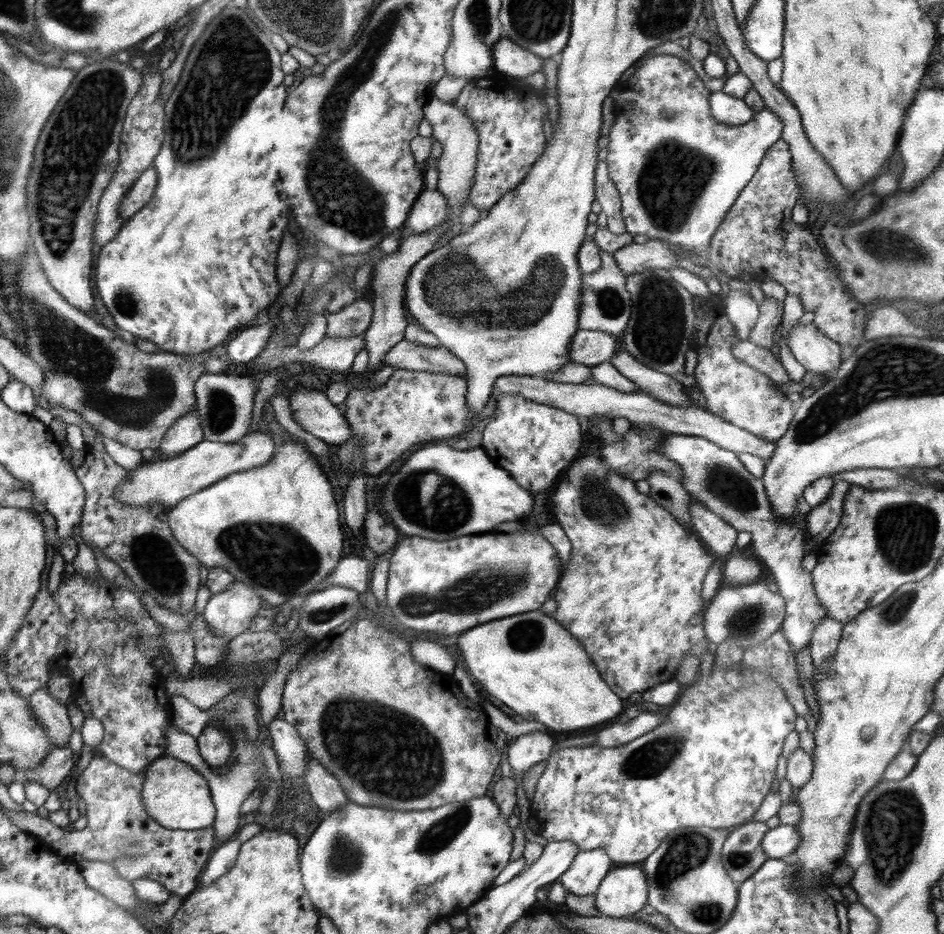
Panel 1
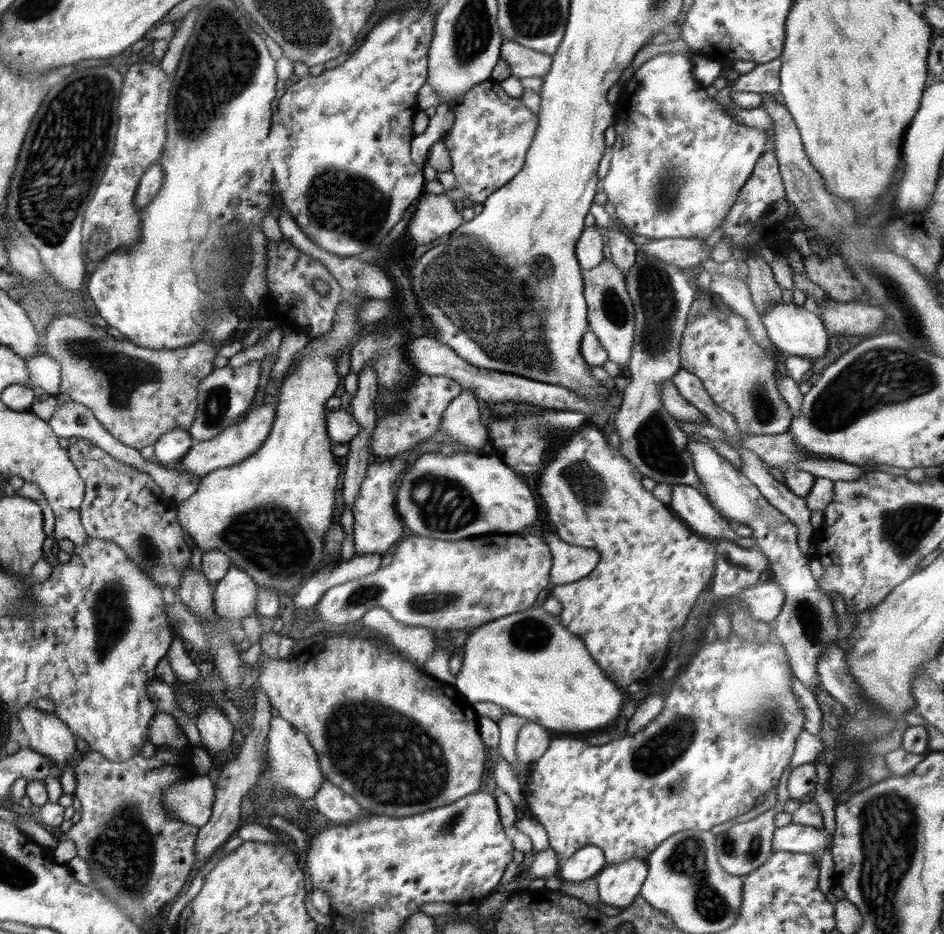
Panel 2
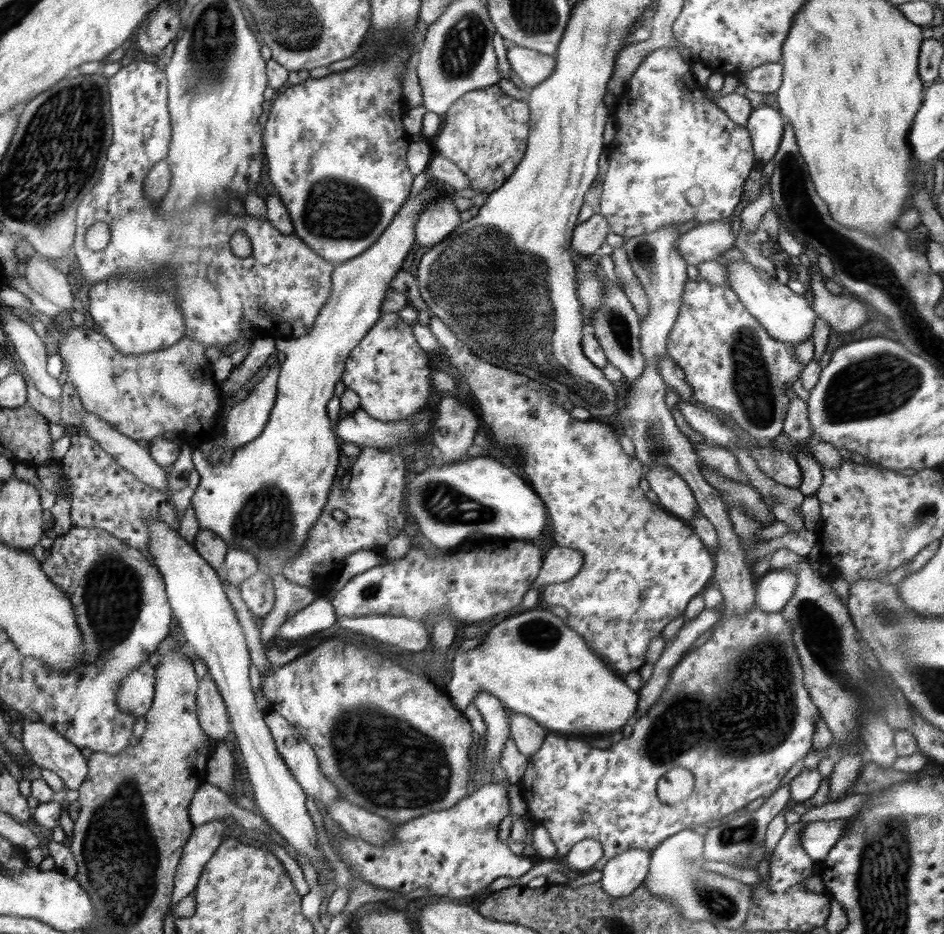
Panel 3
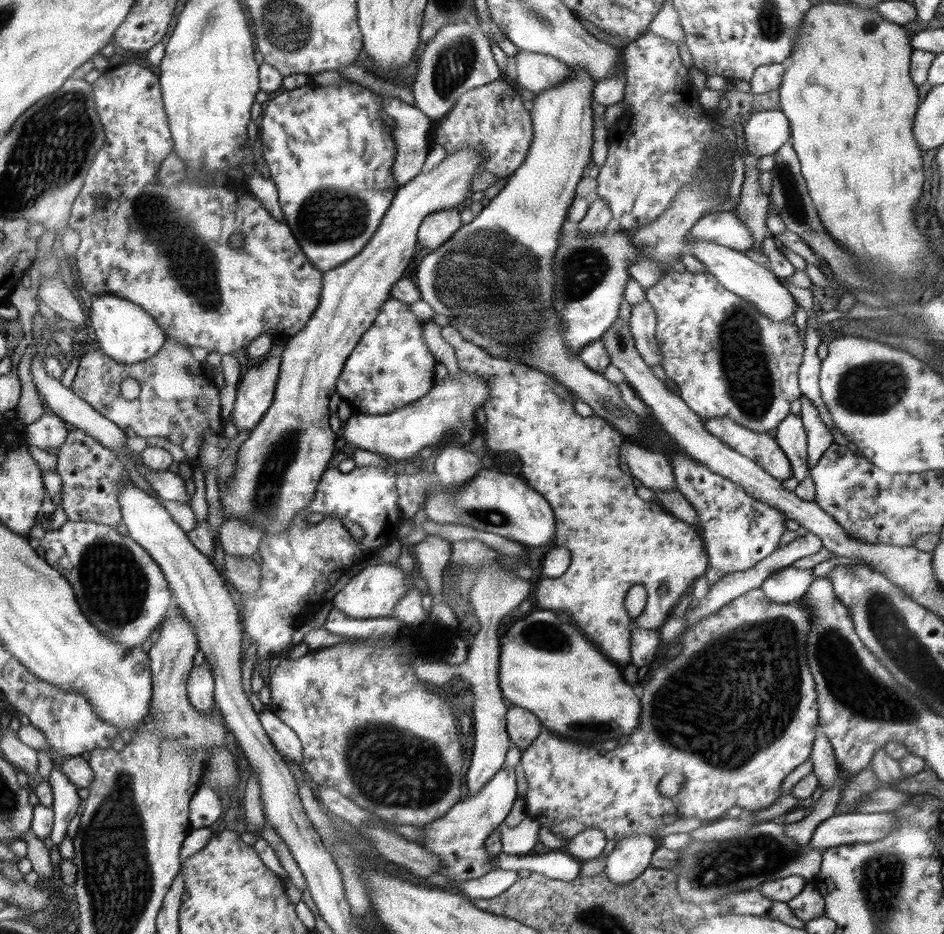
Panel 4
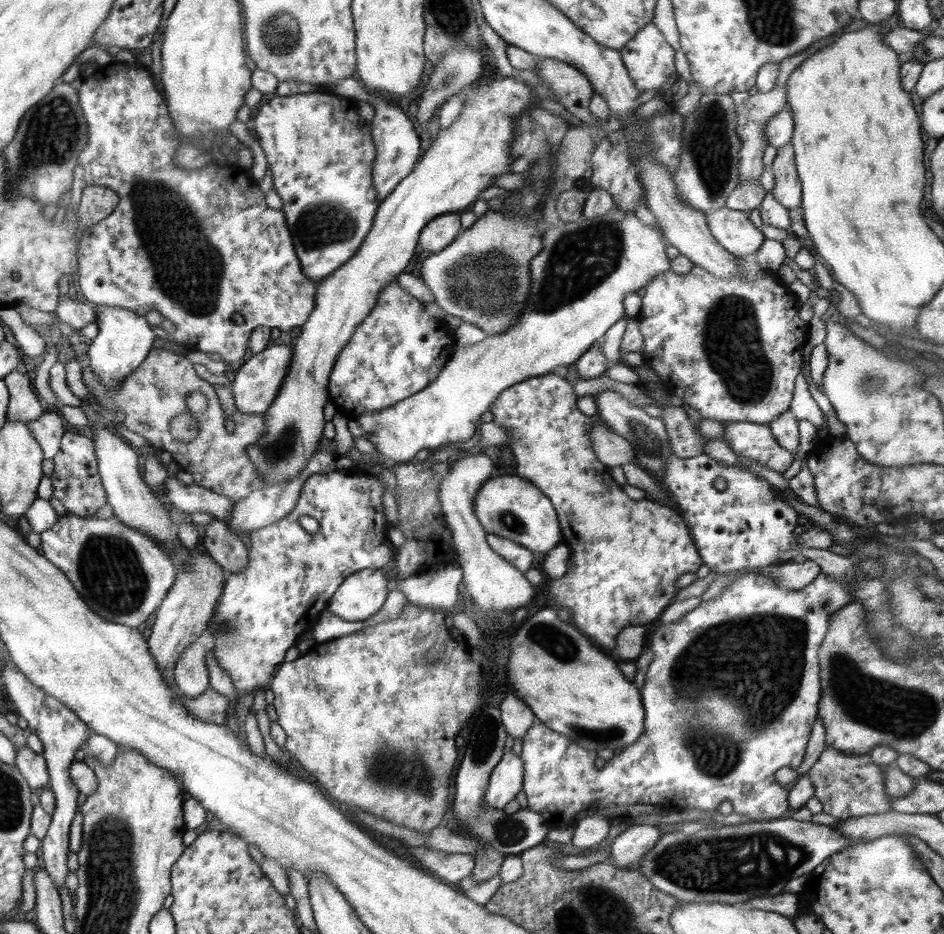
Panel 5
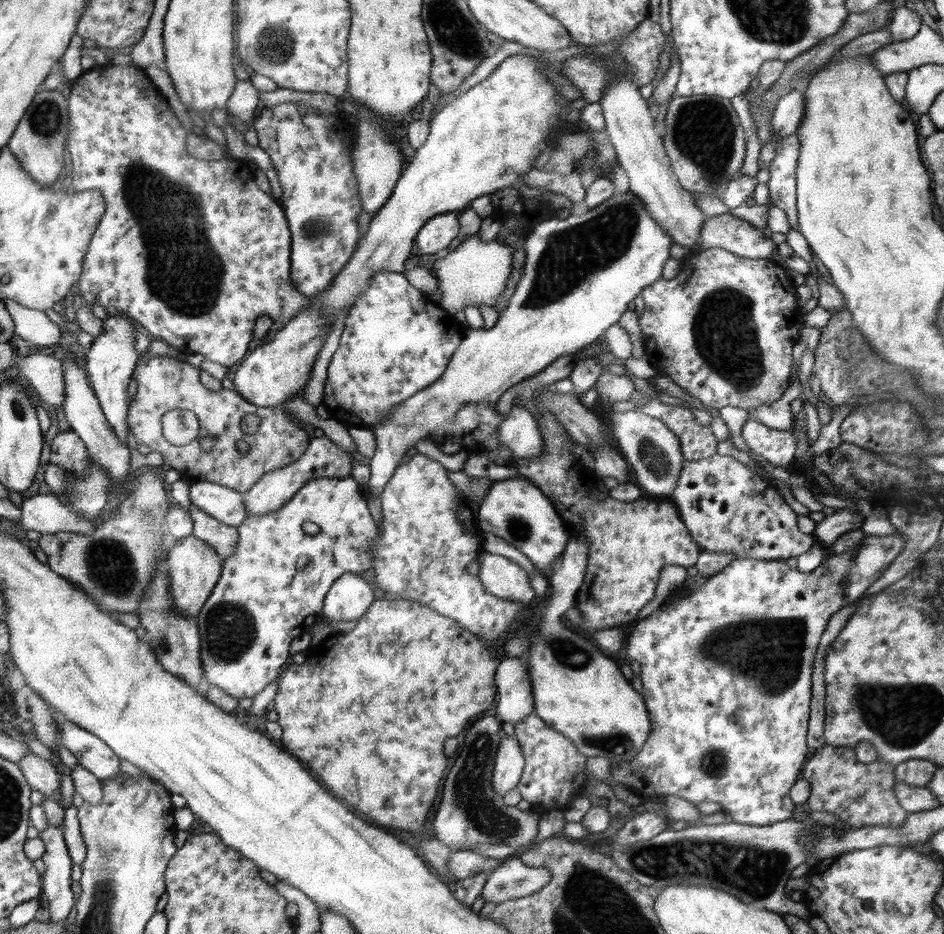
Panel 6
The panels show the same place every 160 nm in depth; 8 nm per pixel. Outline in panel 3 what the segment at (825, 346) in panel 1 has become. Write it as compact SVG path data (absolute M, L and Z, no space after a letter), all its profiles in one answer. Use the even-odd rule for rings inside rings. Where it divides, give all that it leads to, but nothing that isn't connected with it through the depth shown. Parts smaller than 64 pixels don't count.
M744 260L720 266L728 272L730 290L738 295L746 311L758 320L774 340L795 346L811 338L817 315L811 308L809 297L796 294L787 285L778 283L777 279L770 278L766 272Z

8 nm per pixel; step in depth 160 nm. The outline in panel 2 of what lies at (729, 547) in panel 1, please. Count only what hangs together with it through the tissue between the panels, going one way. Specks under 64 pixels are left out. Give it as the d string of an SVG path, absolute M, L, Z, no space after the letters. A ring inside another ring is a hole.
M670 484L672 513L694 534L712 542L725 538L735 543L744 540L735 533L728 521L698 489L686 484Z

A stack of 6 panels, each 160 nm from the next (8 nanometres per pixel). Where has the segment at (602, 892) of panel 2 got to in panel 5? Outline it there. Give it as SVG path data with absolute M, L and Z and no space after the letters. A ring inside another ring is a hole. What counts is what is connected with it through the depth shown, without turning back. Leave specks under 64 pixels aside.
M636 824L628 827L609 846L609 863L618 869L638 865L640 859L654 848L661 835L657 826Z

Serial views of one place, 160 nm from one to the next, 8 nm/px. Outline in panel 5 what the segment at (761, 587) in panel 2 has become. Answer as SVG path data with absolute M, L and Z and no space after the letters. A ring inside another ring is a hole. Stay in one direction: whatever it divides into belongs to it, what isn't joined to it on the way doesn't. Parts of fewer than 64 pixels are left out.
M808 559L802 563L784 562L779 565L768 565L760 568L762 574L773 578L777 586L783 586L788 590L797 591L815 582L815 578L821 573L821 568L813 560Z

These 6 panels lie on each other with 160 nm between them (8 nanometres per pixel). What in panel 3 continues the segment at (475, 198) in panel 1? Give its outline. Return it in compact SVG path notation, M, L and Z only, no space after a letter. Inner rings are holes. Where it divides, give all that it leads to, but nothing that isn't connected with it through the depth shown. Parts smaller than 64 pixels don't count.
M497 84L472 89L453 102L444 115L441 129L433 139L434 152L454 162L466 174L472 191L491 193L506 182L524 156L529 116L528 102L506 95Z

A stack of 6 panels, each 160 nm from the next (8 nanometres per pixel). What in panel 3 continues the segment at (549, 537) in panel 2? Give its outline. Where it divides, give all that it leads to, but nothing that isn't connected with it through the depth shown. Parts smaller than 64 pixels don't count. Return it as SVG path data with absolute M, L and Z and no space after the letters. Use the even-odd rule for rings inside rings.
M556 545L550 548L550 553L543 559L540 572L529 589L534 588L540 593L549 584L564 583L576 576L580 566L582 554L578 550Z

